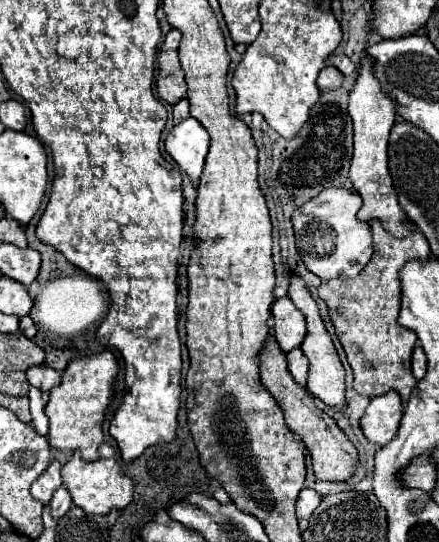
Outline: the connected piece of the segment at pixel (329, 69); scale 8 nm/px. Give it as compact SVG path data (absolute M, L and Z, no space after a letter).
M325 66L325 68L319 72L319 78L317 78L319 90L339 88L341 82L343 82L343 74L339 74L339 70L337 70L335 66Z

